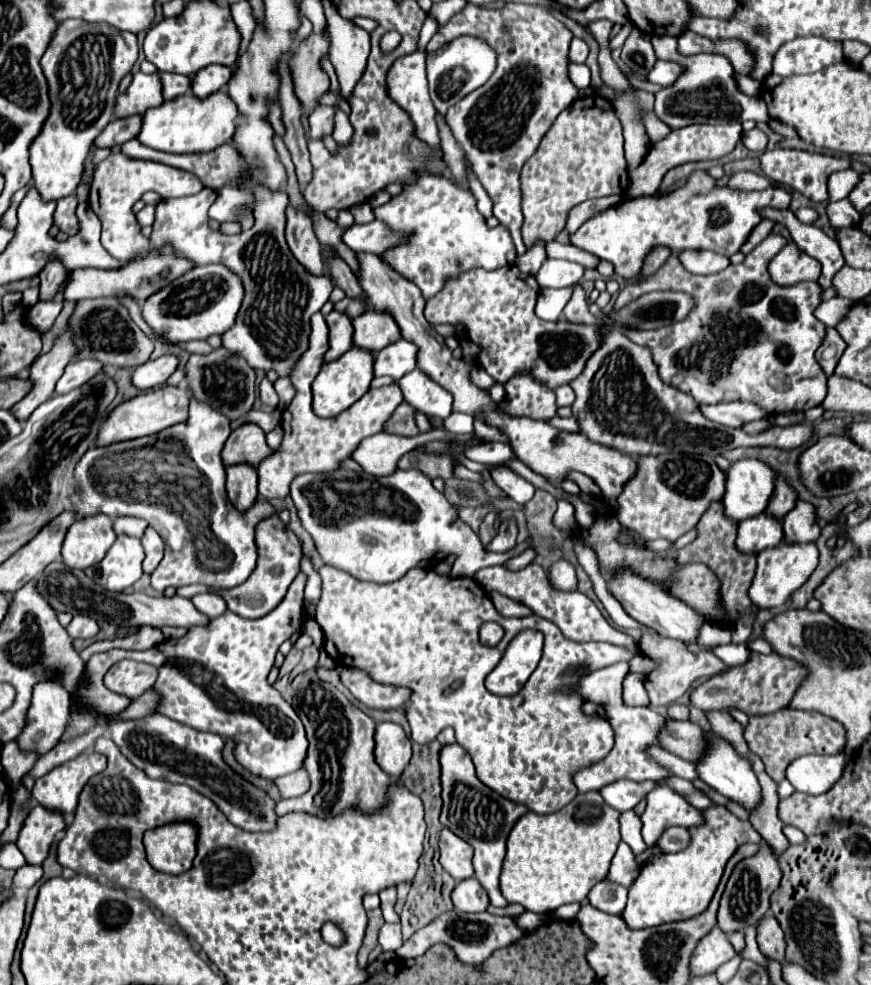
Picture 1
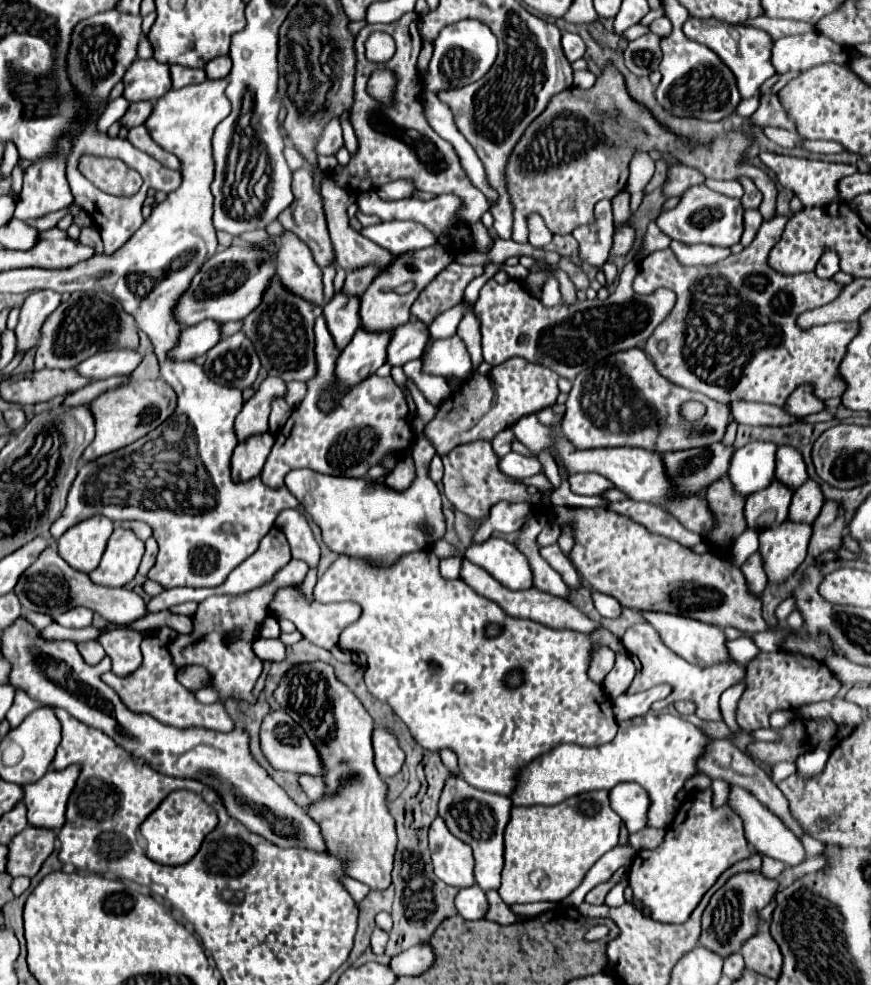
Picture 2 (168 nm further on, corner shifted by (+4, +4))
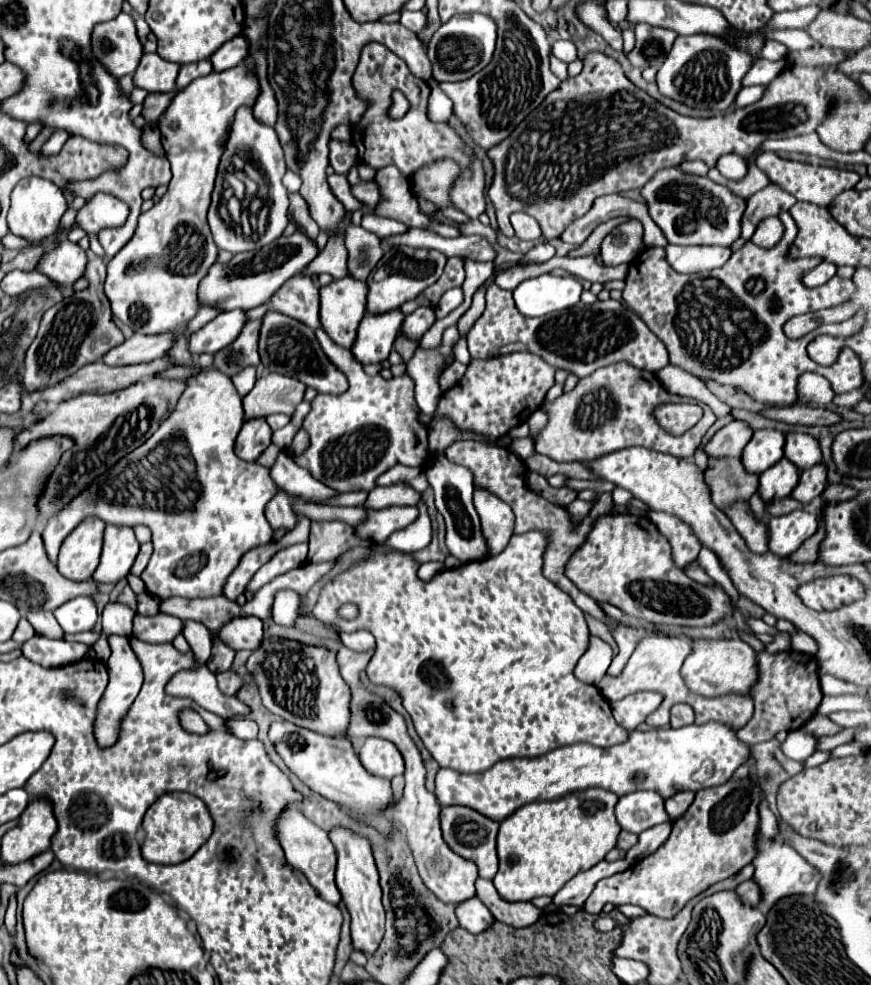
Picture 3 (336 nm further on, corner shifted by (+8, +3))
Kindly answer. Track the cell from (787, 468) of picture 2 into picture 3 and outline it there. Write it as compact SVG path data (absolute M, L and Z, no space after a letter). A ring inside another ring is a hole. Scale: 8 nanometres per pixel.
M787 433L785 457L805 471L805 467L813 467L813 463L821 461L819 441L807 433Z

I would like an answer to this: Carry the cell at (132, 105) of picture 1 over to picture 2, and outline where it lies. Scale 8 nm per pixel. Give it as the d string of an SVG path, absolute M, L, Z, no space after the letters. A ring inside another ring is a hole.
M153 58L149 60L135 60L123 76L125 84L125 100L129 102L155 102L171 88L169 66L161 64Z

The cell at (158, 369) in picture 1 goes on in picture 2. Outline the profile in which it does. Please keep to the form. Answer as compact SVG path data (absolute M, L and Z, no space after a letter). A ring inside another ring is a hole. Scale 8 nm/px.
M199 322L199 326L183 328L179 334L177 344L169 350L171 362L179 360L193 360L195 356L203 356L209 348L213 348L221 340L219 324L217 322Z

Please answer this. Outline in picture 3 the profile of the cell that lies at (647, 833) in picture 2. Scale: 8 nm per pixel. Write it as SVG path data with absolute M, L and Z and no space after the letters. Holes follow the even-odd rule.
M621 831L615 847L621 849L621 851L627 851L627 849L633 847L633 843L637 843L637 835L633 835L633 833L629 833L629 831Z

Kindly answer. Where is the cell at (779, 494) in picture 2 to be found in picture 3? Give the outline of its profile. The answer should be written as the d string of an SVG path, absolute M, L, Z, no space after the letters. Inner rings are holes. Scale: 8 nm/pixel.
M783 457L773 467L769 467L765 471L765 475L761 475L761 479L759 479L761 499L769 501L769 499L779 499L779 497L791 495L791 491L799 483L799 475L801 475L801 471L789 459Z

